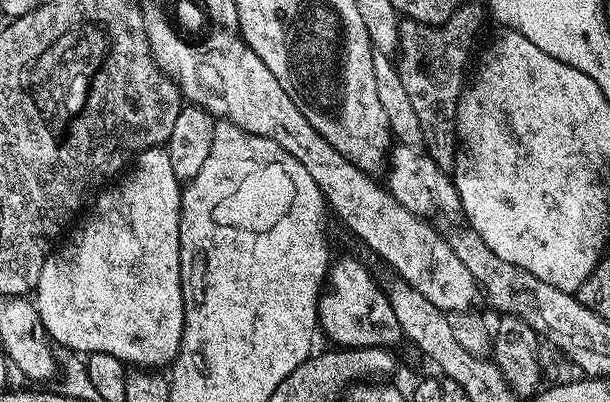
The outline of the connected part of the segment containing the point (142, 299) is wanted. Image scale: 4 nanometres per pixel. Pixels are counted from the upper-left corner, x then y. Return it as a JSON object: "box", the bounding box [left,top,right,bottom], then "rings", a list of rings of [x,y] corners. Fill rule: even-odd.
{"box":[33,147,183,367],"rings":[[[163,147],[146,149],[144,153],[139,154],[134,158],[130,168],[114,184],[104,188],[94,198],[89,209],[91,214],[85,219],[83,217],[66,234],[65,240],[58,248],[48,252],[47,262],[45,267],[41,267],[41,275],[37,279],[37,287],[33,291],[33,304],[39,313],[39,324],[56,346],[64,345],[67,349],[76,349],[74,352],[79,355],[88,353],[113,355],[117,359],[121,359],[128,367],[163,367],[159,365],[167,367],[174,362],[175,356],[179,353],[179,344],[183,334],[183,284],[181,283],[181,255],[179,254],[179,212],[182,206],[181,182],[177,179],[177,175],[173,175],[169,155],[166,148]]]}

